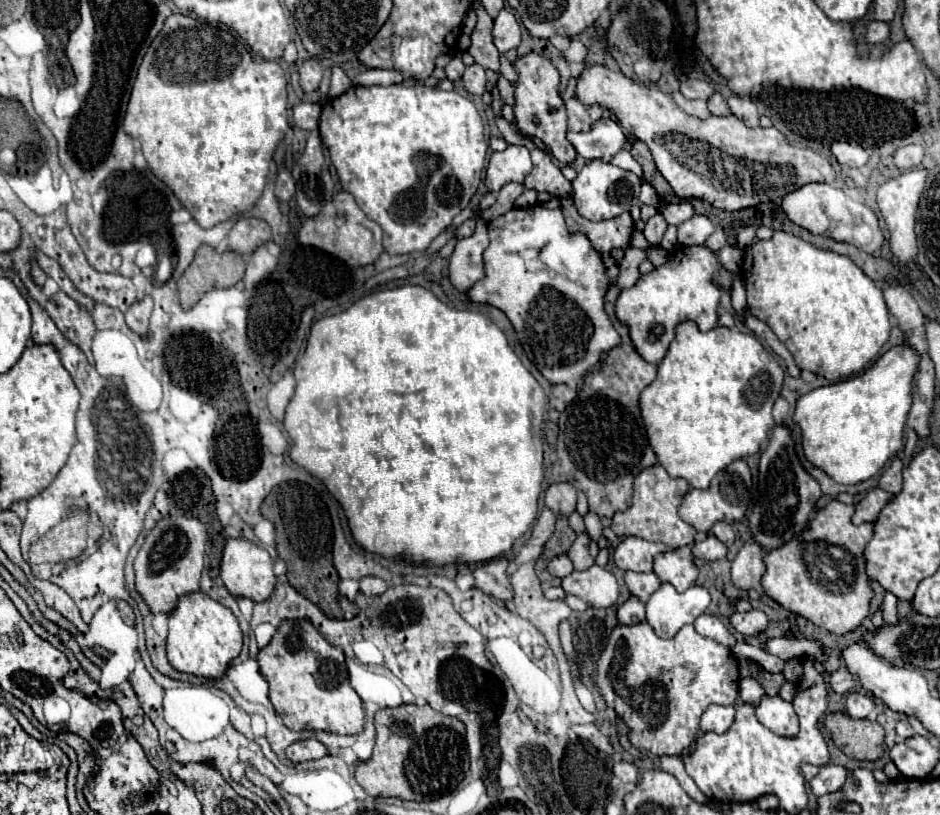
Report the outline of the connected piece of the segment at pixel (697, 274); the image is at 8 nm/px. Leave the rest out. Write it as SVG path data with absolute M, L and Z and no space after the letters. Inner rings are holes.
M677 246L663 266L649 274L643 274L637 284L619 294L615 312L617 318L629 326L631 340L637 352L651 364L659 364L667 354L675 328L683 320L697 322L701 332L709 332L717 326L717 308L723 296L723 288L713 282L719 272L719 262L713 250L707 246Z

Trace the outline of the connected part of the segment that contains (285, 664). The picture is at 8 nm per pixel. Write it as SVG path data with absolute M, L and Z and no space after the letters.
M283 620L271 642L257 654L269 682L269 700L291 730L329 730L359 734L363 730L361 698L349 684L343 650L329 644L311 620Z

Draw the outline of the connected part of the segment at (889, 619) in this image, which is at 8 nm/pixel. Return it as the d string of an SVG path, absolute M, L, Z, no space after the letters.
M893 592L885 594L885 600L883 600L883 620L887 624L895 624L895 620L897 620L897 596Z

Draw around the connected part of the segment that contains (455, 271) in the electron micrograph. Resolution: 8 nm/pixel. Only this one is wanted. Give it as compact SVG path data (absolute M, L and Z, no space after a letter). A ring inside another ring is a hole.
M481 208L475 210L473 220L475 232L457 242L449 260L449 280L461 292L469 290L475 282L479 282L485 276L483 250L489 246L489 236L487 222L481 218Z

